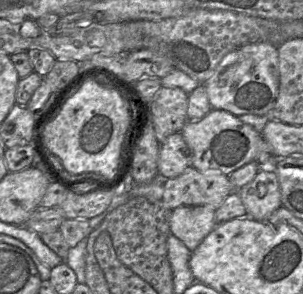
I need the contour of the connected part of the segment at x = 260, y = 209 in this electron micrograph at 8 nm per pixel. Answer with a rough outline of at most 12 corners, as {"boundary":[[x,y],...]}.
{"boundary":[[260,168],[239,194],[257,221],[282,206],[278,177]]}

